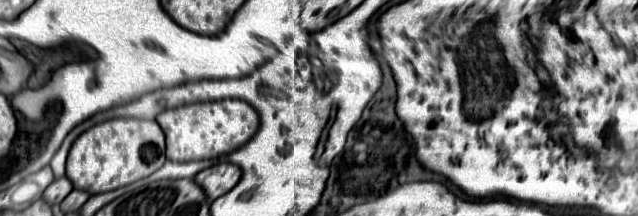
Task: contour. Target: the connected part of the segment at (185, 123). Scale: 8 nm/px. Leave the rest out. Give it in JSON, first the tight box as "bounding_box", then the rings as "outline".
{"bounding_box":[156,100,258,162],"outline":[[[216,100],[216,102],[194,102],[164,110],[156,116],[156,122],[166,134],[166,156],[174,162],[208,160],[222,154],[230,154],[254,136],[258,130],[258,112],[244,100]]]}

